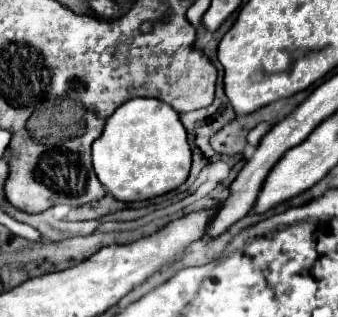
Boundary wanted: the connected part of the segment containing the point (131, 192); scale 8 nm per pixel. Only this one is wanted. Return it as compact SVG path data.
M132 99L116 109L108 119L102 135L92 143L92 163L100 183L118 199L118 201L144 201L158 195L164 195L180 187L190 173L192 151L186 139L186 129L180 123L178 113L168 107L168 103L158 99Z

